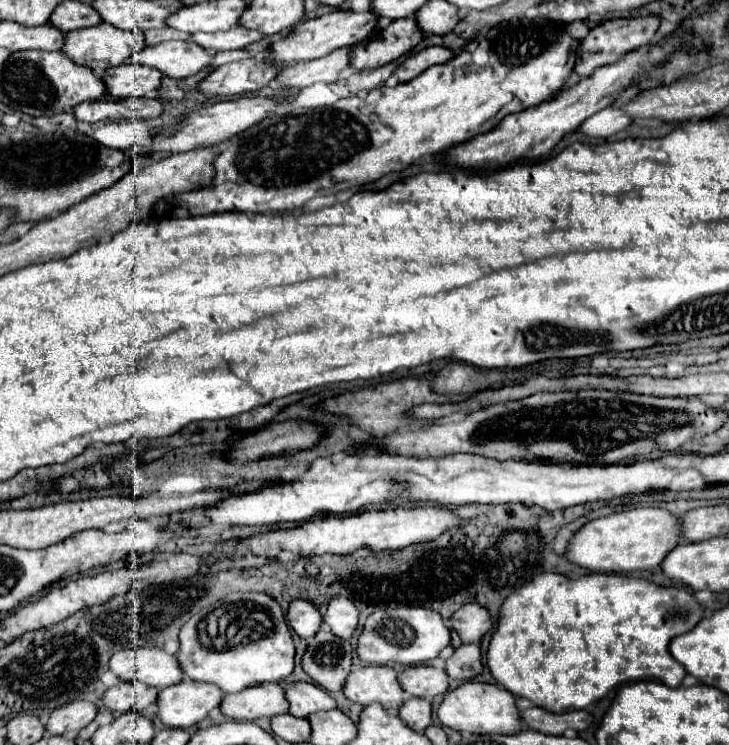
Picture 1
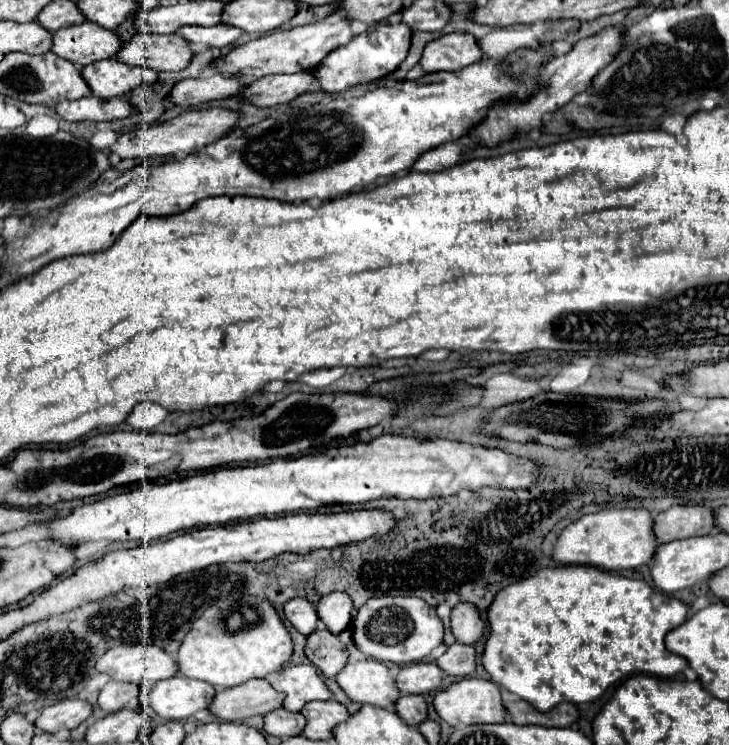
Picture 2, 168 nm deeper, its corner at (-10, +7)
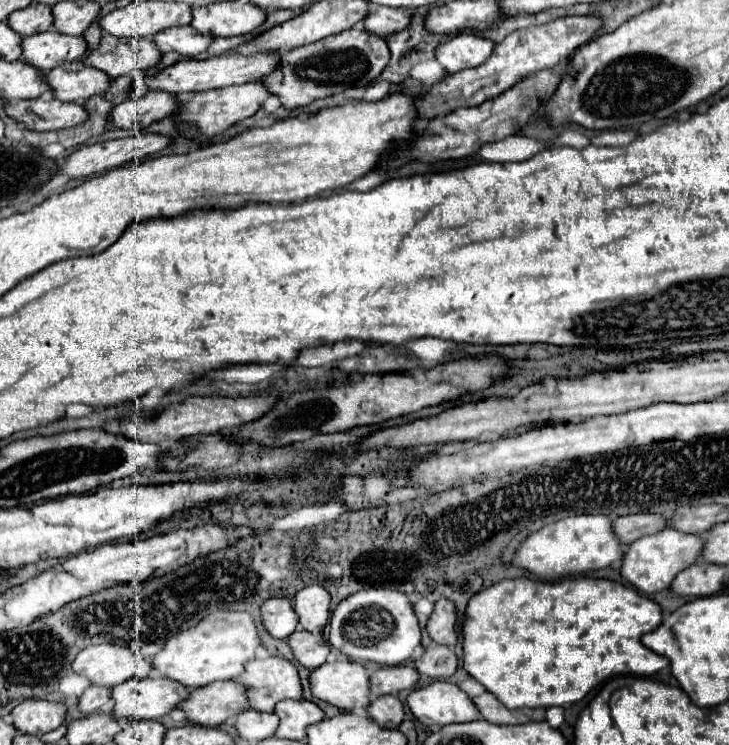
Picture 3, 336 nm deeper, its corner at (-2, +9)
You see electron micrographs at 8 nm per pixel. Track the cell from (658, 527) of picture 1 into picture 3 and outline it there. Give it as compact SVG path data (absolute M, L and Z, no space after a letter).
M575 515L565 517L557 523L545 525L531 533L515 551L511 565L521 567L541 581L555 581L585 571L597 571L609 567L613 561L623 557L619 541L611 537L611 519L601 515Z

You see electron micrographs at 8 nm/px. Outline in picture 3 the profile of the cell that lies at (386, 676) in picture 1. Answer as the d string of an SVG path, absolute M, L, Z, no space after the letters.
M333 661L309 673L309 687L315 699L343 711L369 705L369 673L357 661Z

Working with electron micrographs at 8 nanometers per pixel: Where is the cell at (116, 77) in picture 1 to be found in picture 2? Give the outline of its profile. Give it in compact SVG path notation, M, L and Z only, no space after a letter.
M105 59L95 61L81 69L83 79L91 87L93 95L99 95L103 99L127 95L137 87L143 85L155 85L157 83L157 71L137 67L137 65L125 65L117 59Z

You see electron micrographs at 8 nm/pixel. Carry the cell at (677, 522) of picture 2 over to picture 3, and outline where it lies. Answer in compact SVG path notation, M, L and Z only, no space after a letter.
M639 513L639 515L625 515L613 519L613 533L623 545L631 545L639 537L657 533L659 529L667 527L667 519L653 513Z

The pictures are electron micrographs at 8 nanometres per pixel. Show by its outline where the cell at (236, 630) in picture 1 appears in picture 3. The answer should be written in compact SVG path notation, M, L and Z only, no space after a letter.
M215 611L199 625L171 637L165 647L151 657L153 669L167 679L179 681L187 689L203 687L213 681L227 681L243 673L243 665L255 659L255 649L261 645L251 615L237 611Z

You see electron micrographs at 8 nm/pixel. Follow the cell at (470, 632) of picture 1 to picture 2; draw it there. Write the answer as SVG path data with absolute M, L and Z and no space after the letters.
M457 603L451 611L451 631L465 645L477 643L485 635L485 623L479 615L477 605L473 603Z

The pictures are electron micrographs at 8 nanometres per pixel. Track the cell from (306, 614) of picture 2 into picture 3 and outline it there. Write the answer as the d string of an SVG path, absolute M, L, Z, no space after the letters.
M267 599L261 605L261 621L267 633L275 639L287 639L299 625L289 599Z

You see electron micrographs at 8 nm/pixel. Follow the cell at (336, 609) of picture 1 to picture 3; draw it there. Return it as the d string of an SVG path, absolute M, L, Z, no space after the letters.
M309 585L293 597L293 609L299 615L301 629L321 633L329 621L331 597L321 585Z

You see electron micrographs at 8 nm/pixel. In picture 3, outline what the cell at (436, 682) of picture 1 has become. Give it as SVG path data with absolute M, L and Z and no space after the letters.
M413 665L399 667L381 667L371 673L371 697L381 697L389 693L399 693L405 689L413 689L419 675Z

